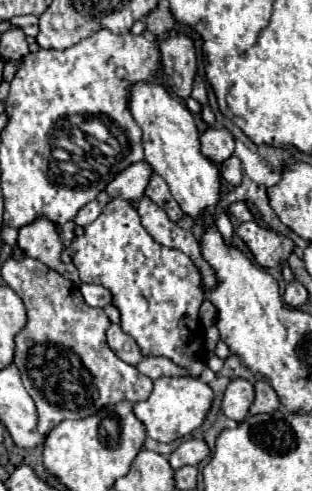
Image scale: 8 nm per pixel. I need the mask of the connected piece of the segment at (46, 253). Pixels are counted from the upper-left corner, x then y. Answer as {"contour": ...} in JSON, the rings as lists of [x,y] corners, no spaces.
{"contour":[[[39,218],[37,222],[19,228],[17,248],[25,256],[37,258],[45,266],[49,266],[51,270],[69,278],[73,284],[81,282],[77,270],[73,266],[67,266],[67,264],[61,262],[63,244],[61,244],[61,238],[59,238],[57,228],[53,226],[53,222],[45,222],[45,218]]]}

